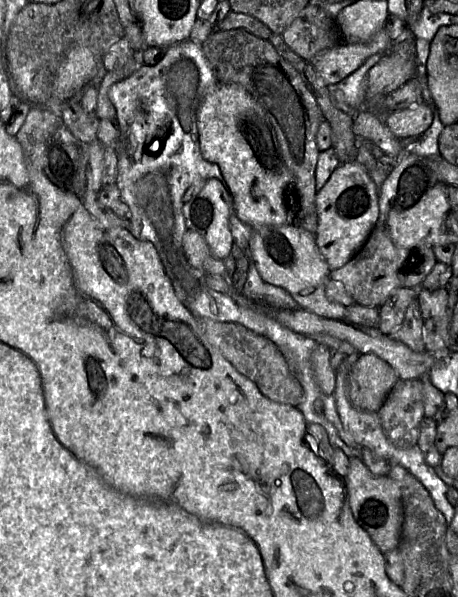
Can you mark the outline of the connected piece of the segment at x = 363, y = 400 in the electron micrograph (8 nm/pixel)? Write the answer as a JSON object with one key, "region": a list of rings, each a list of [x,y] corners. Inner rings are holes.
{"region":[[[360,354],[348,369],[347,398],[356,410],[377,413],[398,379],[386,361],[375,354]]]}

